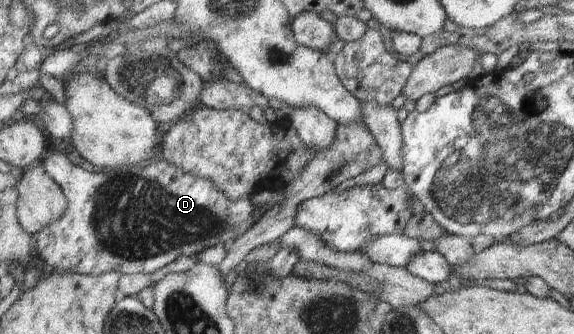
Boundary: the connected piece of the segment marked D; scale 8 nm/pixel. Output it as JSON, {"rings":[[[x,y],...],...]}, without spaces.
{"rings":[[[67,150],[53,153],[43,161],[43,167],[64,190],[69,207],[63,219],[53,221],[35,236],[37,253],[49,267],[93,277],[111,271],[151,274],[169,268],[171,263],[178,262],[179,257],[196,256],[217,245],[228,246],[245,235],[263,215],[267,215],[282,202],[280,200],[253,205],[250,197],[229,199],[227,193],[213,185],[213,181],[191,175],[162,157],[145,165],[125,165],[124,168],[109,168],[107,171],[91,173],[85,171],[85,165],[77,165],[77,161],[69,157]]]}

